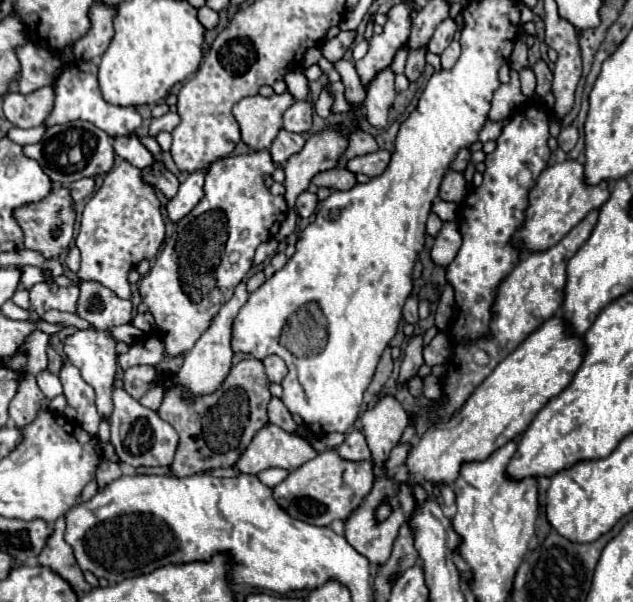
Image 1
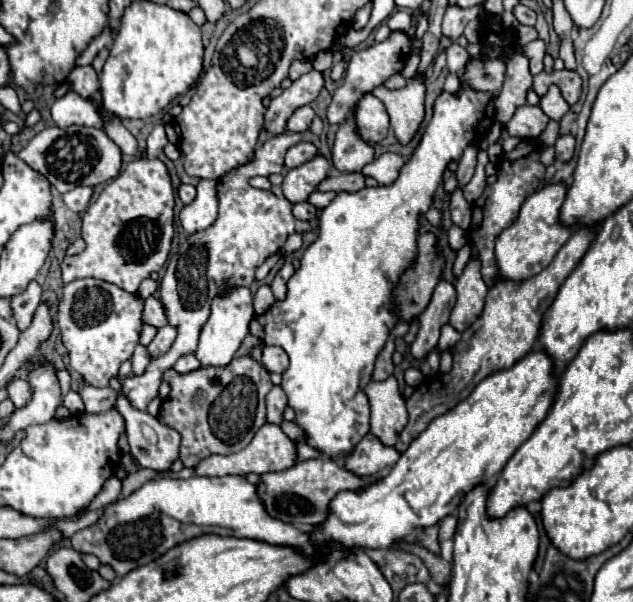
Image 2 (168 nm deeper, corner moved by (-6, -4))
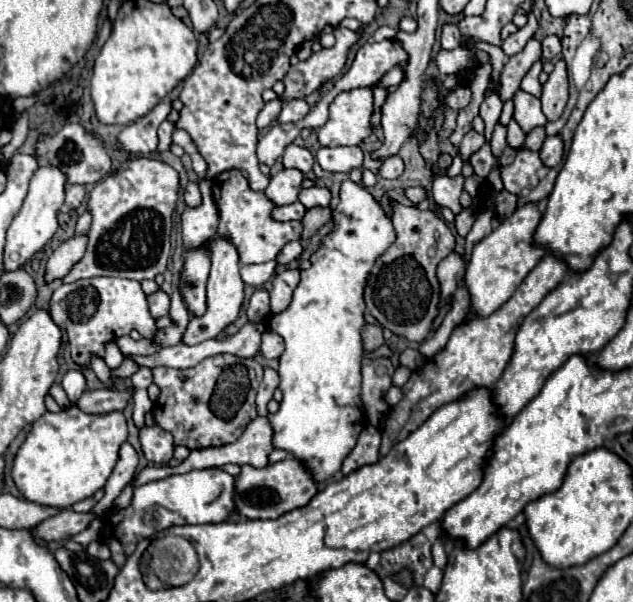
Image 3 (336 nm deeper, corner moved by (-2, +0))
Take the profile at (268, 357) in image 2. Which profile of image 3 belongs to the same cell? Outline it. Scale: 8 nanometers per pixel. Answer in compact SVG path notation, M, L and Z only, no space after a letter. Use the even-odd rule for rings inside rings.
M271 330L261 336L261 352L265 358L279 358L283 352L283 338Z

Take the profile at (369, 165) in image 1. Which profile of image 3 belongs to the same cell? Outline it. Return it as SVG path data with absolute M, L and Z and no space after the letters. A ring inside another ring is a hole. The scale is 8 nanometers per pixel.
M391 156L381 164L379 176L381 178L399 178L403 174L403 160L399 156Z

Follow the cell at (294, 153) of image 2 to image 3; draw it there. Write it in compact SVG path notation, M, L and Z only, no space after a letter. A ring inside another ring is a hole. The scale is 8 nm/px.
M289 144L285 148L285 152L283 152L283 166L285 168L297 168L303 174L307 174L313 168L313 156L311 156L311 152L307 148Z

